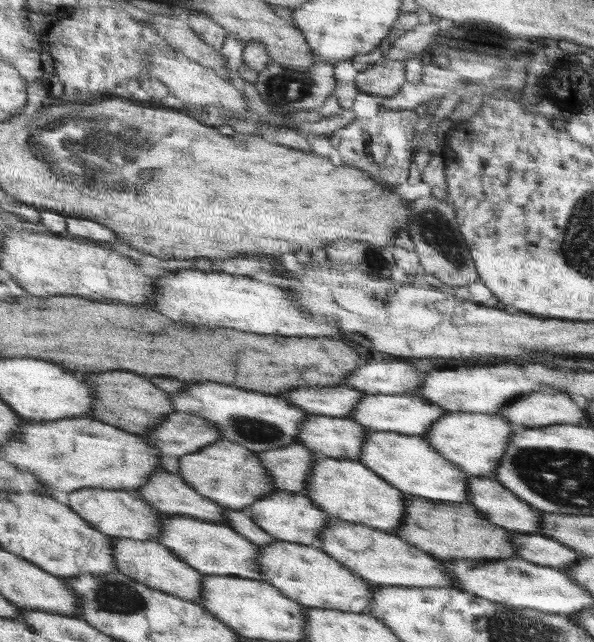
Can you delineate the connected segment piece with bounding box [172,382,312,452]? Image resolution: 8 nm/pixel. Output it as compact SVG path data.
M216 382L188 383L184 392L172 393L178 411L208 417L214 421L224 438L243 445L254 452L282 448L295 442L300 426L308 419L308 411L288 403L279 395L256 392L244 386L230 386Z

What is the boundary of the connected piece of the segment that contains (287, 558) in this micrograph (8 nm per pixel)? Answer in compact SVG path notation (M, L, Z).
M276 540L274 544L259 546L260 579L274 585L285 596L308 608L334 609L364 613L373 604L374 585L350 571L346 565L317 548L316 545Z

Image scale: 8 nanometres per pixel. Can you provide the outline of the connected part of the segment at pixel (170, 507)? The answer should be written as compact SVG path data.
M164 469L159 471L146 487L141 487L135 493L172 516L190 516L226 524L226 516L231 509L214 498L203 496L182 475L171 474Z

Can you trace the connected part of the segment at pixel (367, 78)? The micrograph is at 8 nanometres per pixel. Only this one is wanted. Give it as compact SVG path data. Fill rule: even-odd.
M385 60L358 72L354 84L360 93L380 97L396 95L406 82L406 66L402 60Z

